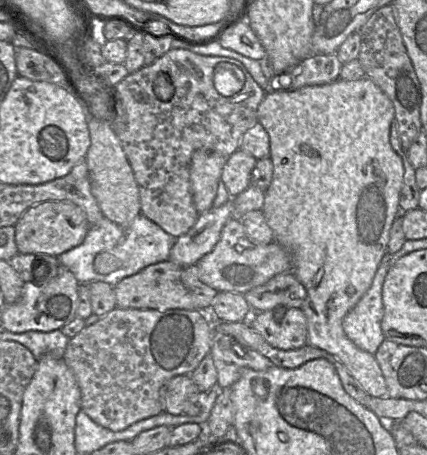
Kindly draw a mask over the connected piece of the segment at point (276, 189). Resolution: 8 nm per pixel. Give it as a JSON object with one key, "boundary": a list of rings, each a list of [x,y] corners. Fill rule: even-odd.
{"boundary":[[[367,76],[354,81],[345,81],[338,78],[323,85],[311,85],[296,90],[267,93],[259,104],[257,118],[269,135],[270,158],[273,164],[272,181],[265,191],[262,212],[268,226],[273,231],[274,242],[288,251],[292,261],[292,272],[306,290],[306,298],[301,309],[307,321],[307,344],[335,356],[371,397],[388,396],[386,382],[375,355],[358,348],[346,336],[342,328],[342,321],[370,288],[378,266],[387,254],[391,226],[401,213],[399,196],[403,185],[404,165],[401,157],[390,144],[390,126],[392,121],[395,120],[393,104],[388,96]]]}

